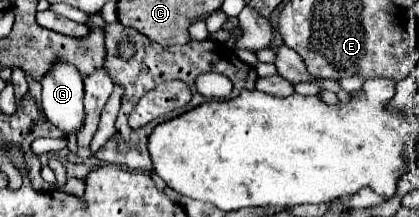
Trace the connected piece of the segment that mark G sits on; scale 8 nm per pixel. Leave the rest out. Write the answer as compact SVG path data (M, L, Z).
M54 65L42 79L42 109L64 137L74 137L84 123L84 83L74 65Z

